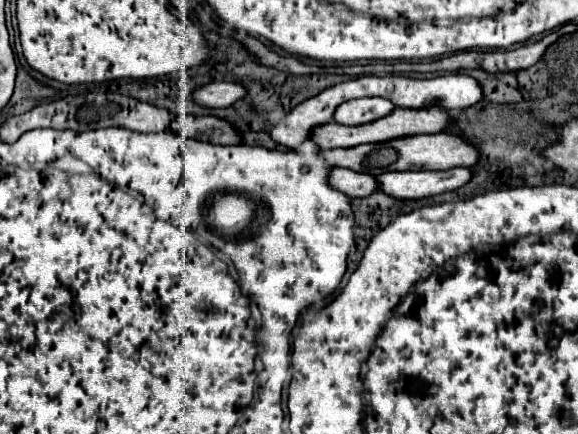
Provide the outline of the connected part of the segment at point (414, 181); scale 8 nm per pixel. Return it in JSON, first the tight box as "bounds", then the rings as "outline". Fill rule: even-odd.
{"bounds":[375,169,469,199],"outline":[[[469,169],[449,171],[389,171],[375,177],[379,191],[395,199],[423,199],[453,191],[469,181]]]}

